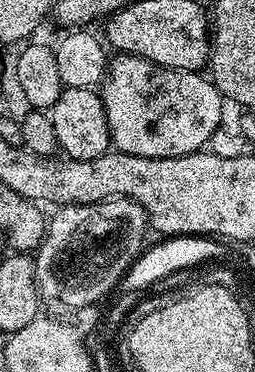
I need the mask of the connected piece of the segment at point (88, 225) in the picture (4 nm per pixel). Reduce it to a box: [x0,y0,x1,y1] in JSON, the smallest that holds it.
[32,198,148,306]

